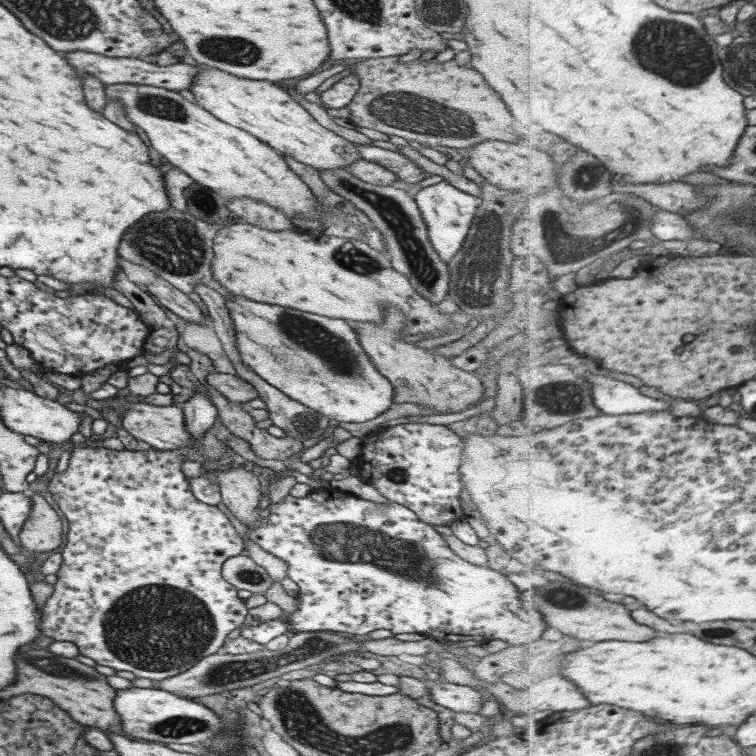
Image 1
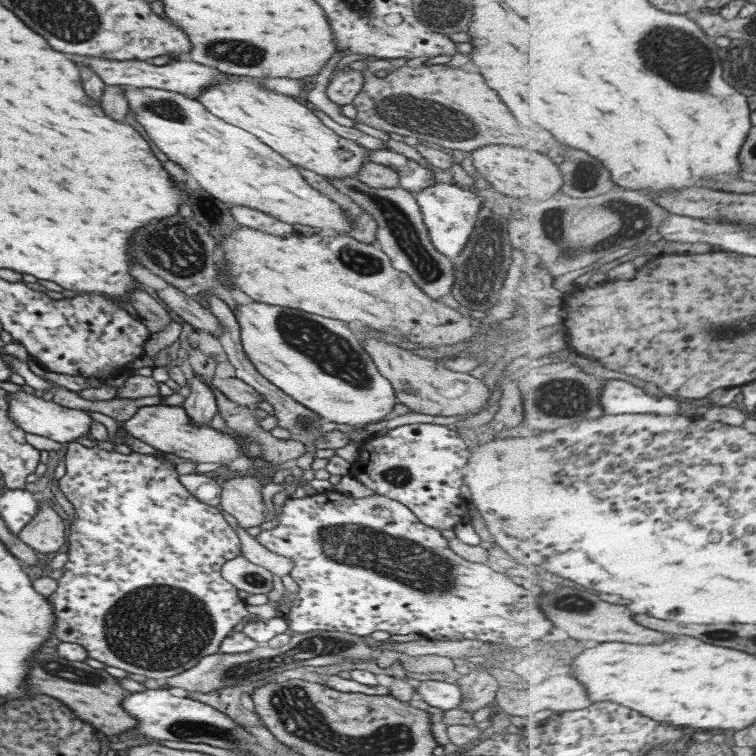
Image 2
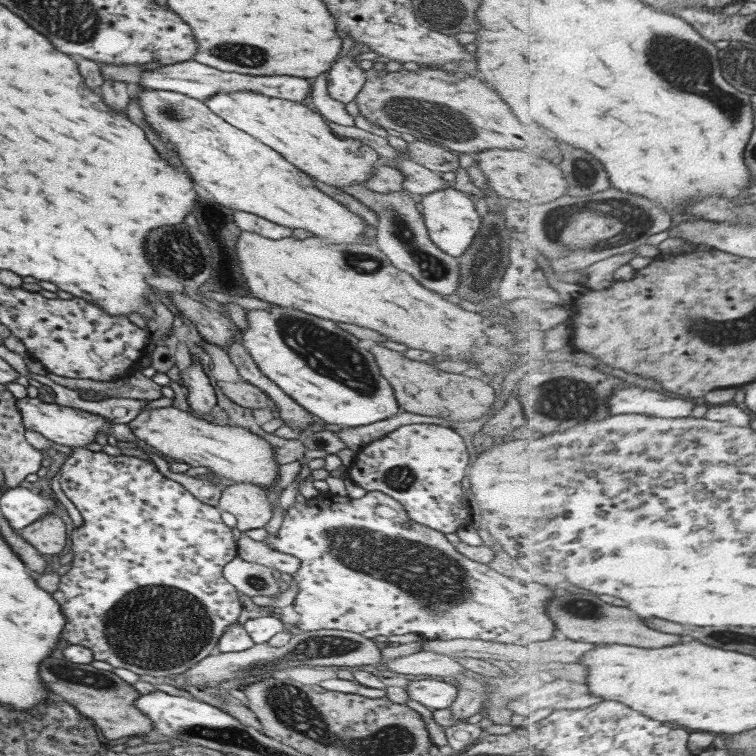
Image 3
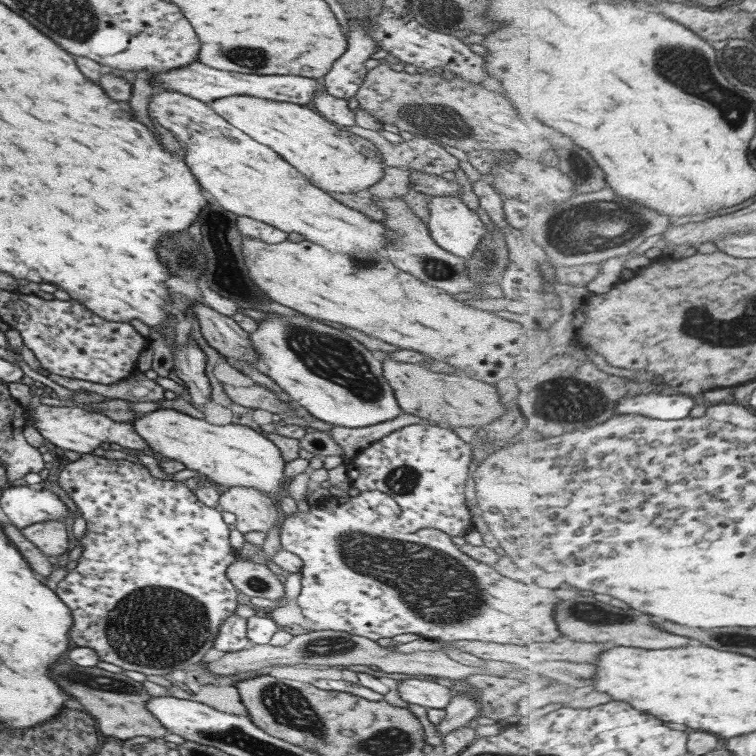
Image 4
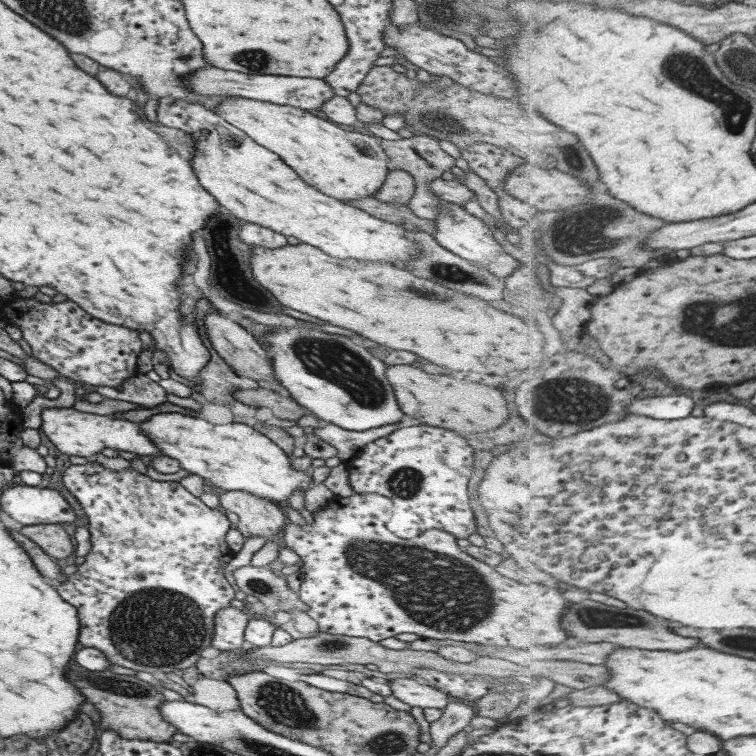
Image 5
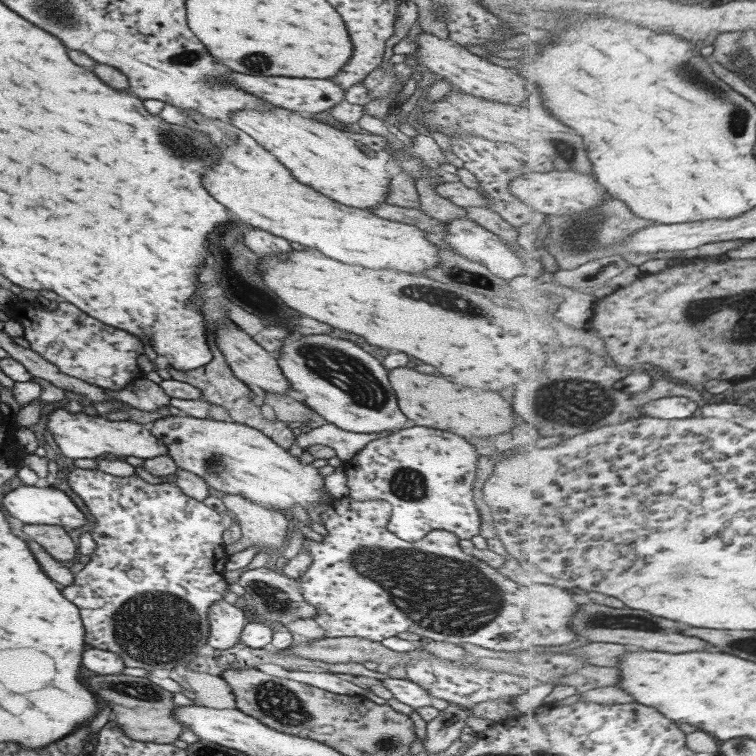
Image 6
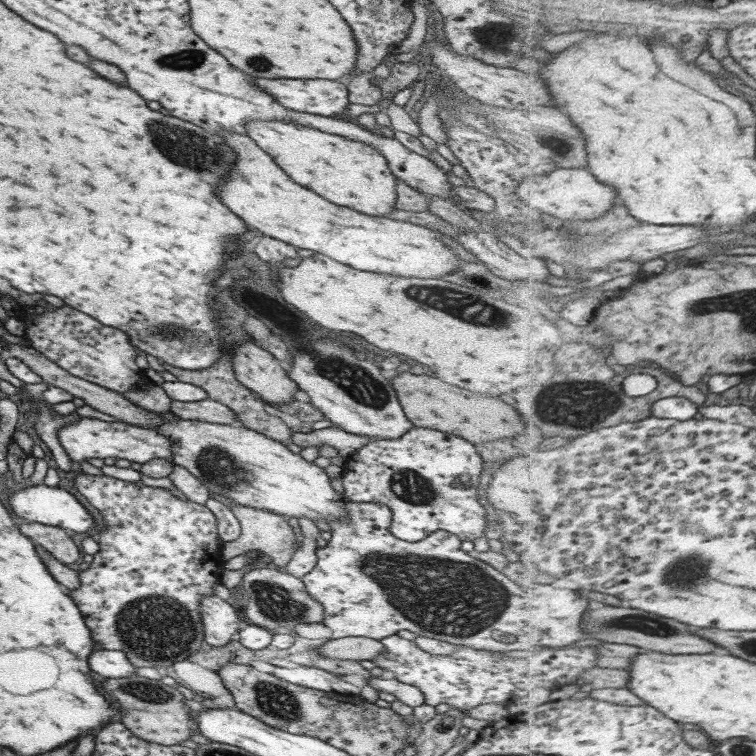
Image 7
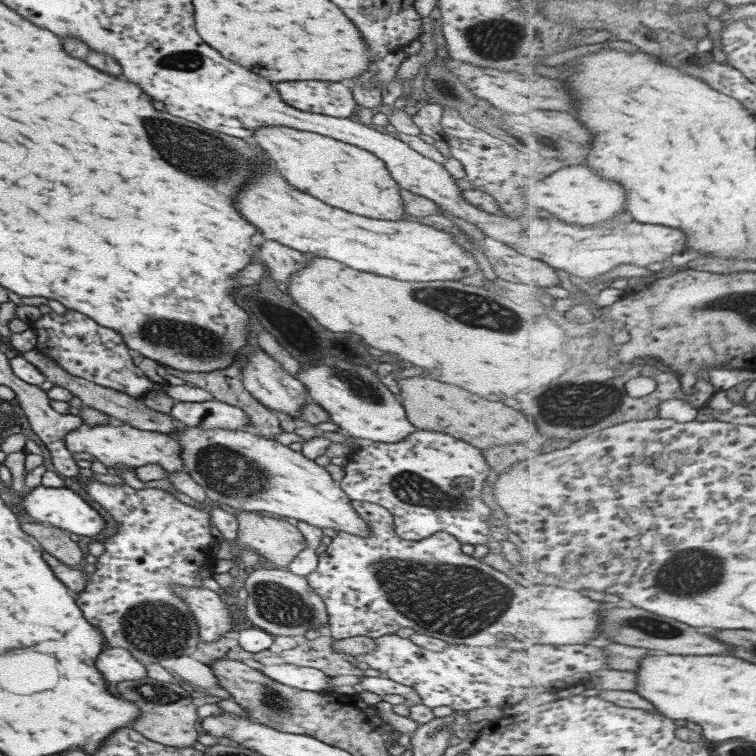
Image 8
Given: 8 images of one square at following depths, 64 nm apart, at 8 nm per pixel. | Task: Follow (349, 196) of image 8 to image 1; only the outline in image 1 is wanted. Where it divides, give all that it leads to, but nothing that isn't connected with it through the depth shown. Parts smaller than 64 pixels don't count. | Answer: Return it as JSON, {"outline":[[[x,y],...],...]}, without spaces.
{"outline":[[[197,67],[200,69],[188,88],[194,102],[217,120],[248,132],[281,156],[290,156],[316,170],[347,169],[348,164],[361,159],[354,143],[323,128],[319,121],[313,120],[301,105],[274,83],[239,78],[214,68]]]}

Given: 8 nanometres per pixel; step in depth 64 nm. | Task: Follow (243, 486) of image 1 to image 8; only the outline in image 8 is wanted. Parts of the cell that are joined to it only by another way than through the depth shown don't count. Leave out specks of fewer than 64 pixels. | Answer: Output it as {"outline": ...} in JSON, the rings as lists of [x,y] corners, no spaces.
{"outline":[[[241,511],[237,514],[236,522],[237,534],[234,543],[218,543],[219,548],[215,555],[218,560],[234,559],[236,548],[242,546],[254,550],[258,556],[263,556],[263,558],[273,562],[278,568],[286,568],[295,555],[305,546],[303,537],[295,526],[291,526],[285,520],[271,518],[268,514]]]}

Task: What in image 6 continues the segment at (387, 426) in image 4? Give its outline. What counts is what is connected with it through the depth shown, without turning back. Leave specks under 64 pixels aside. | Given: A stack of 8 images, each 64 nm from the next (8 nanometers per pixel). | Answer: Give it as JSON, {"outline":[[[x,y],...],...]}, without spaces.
{"outline":[[[325,422],[324,425],[312,428],[307,433],[301,432],[294,438],[294,444],[304,450],[313,444],[327,446],[335,452],[335,457],[343,462],[351,459],[371,440],[387,435],[387,431],[378,433],[347,432]]]}

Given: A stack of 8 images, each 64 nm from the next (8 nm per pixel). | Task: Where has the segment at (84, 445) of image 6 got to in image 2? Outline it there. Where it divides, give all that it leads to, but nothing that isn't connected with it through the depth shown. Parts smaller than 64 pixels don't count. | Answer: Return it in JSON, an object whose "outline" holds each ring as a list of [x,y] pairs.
{"outline":[[[25,392],[7,393],[7,405],[9,405],[9,419],[17,425],[17,428],[24,433],[44,436],[59,444],[73,443],[79,437],[87,438],[85,435],[89,434],[89,426],[93,423],[84,411],[61,407],[52,401],[47,402]]]}

